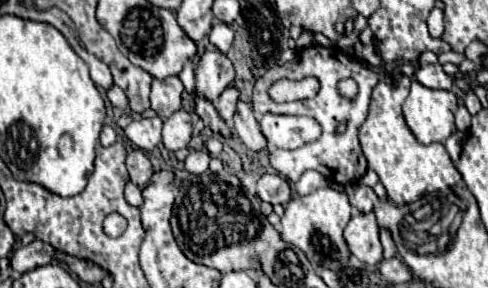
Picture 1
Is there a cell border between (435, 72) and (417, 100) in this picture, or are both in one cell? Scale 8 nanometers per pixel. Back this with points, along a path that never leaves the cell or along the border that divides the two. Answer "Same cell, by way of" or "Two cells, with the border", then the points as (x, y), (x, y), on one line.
Two cells, with the border (413, 78), (416, 78), (416, 81), (419, 81), (422, 85), (424, 85), (424, 87), (429, 87), (430, 89), (450, 90)

